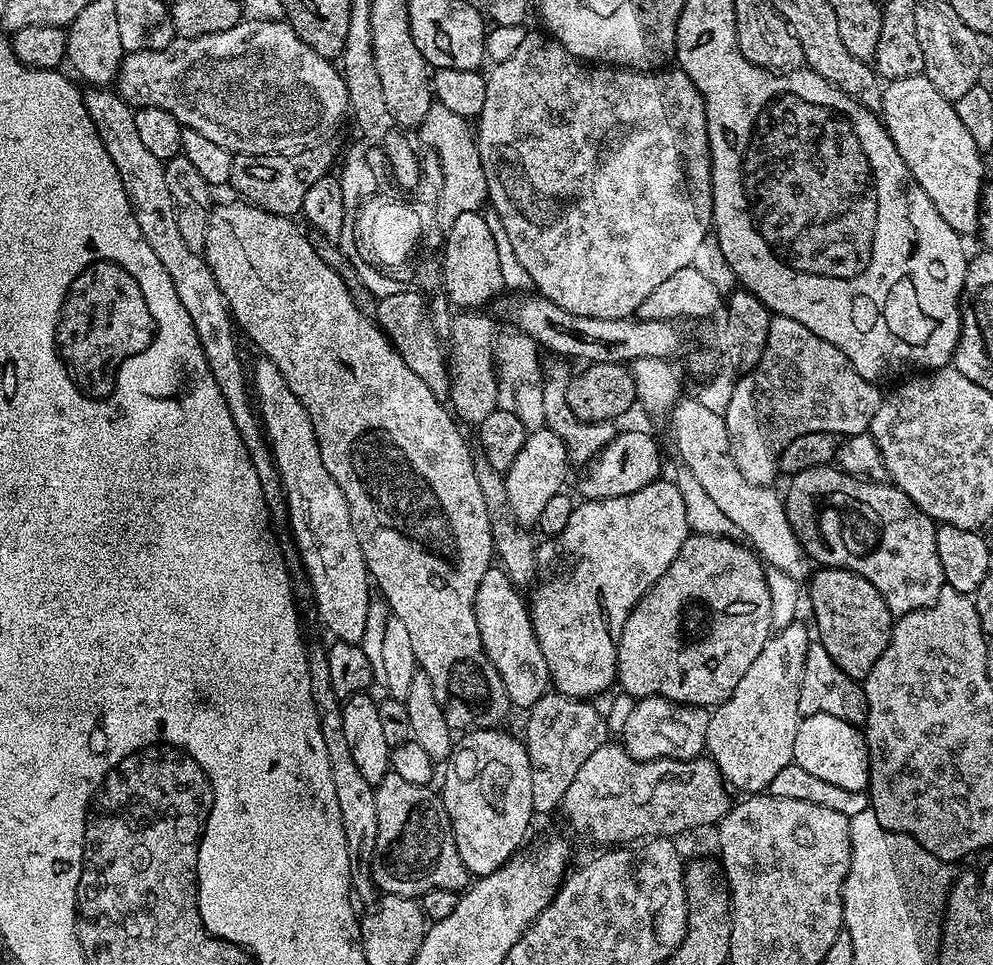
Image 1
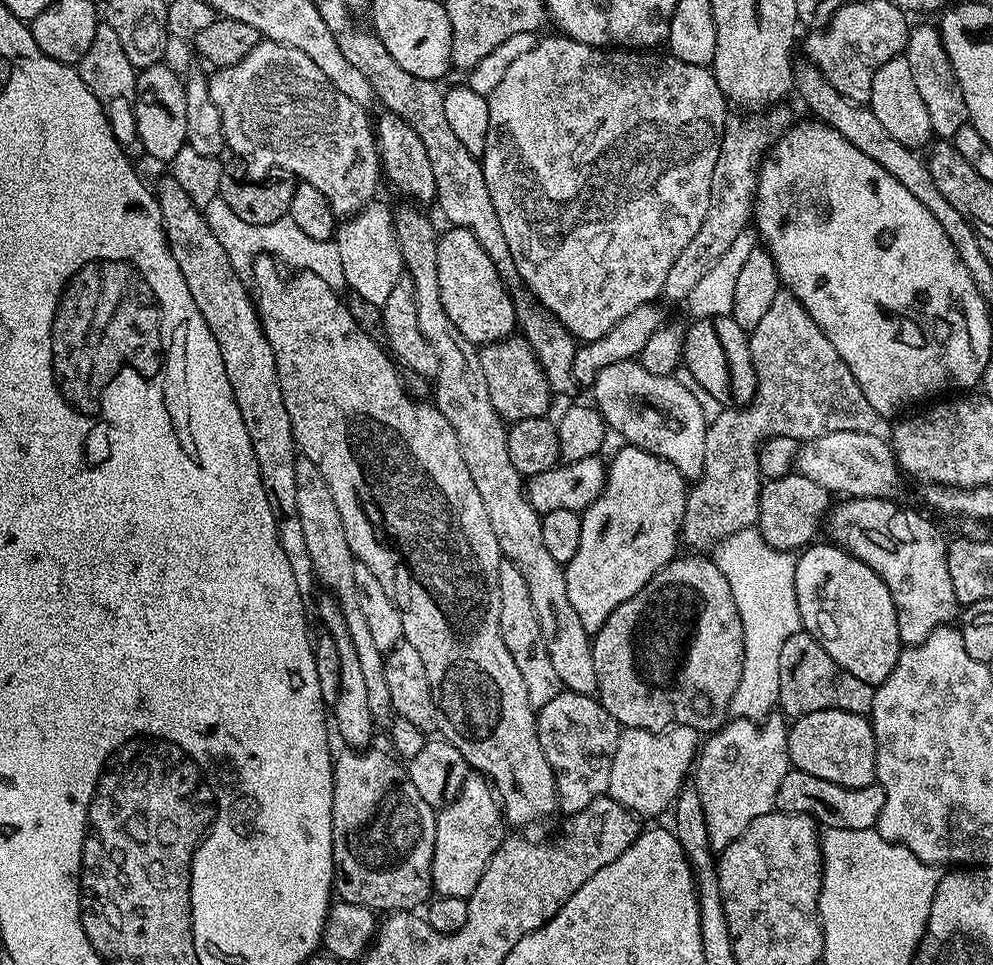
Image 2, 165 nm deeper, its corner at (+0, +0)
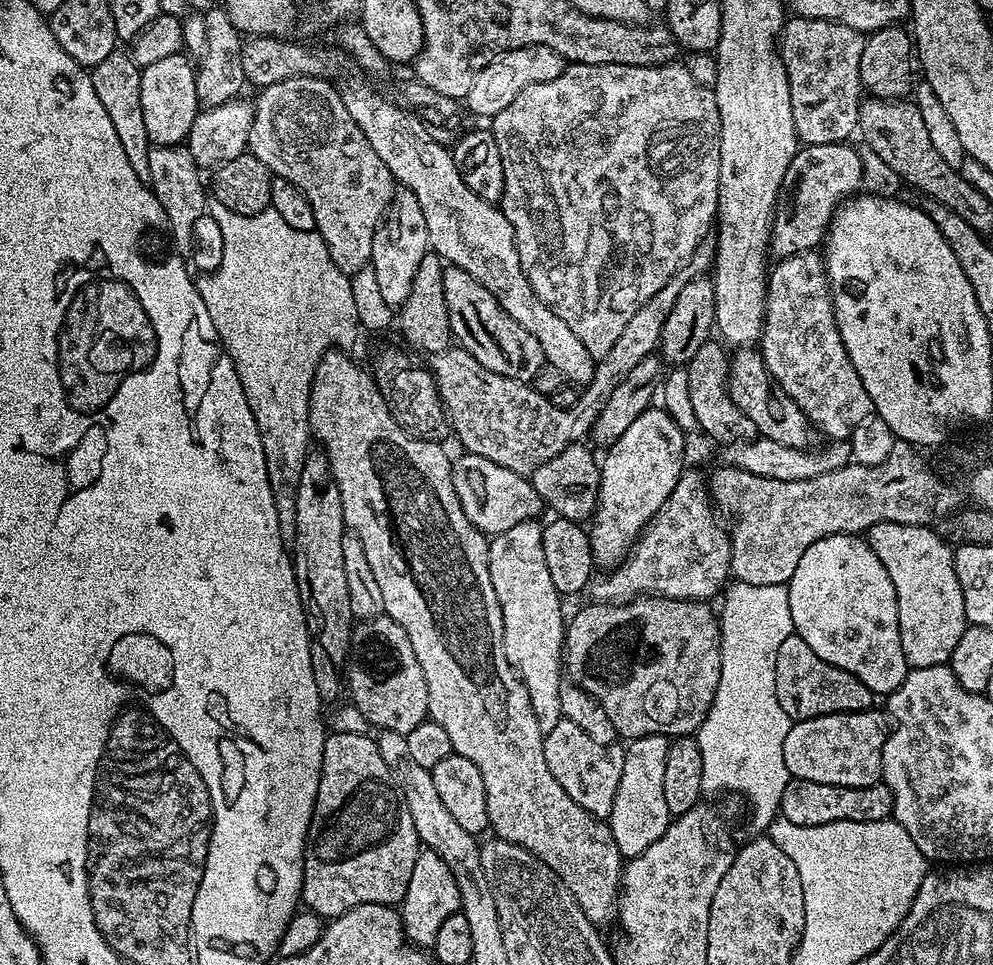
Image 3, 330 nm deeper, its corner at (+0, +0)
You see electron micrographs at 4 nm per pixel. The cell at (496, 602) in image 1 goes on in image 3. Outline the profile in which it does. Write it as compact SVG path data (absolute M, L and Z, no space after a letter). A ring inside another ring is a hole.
M523 520L518 526L510 526L502 534L491 537L488 545L488 565L490 566L490 582L494 582L494 594L498 594L498 606L502 606L502 642L506 650L506 658L516 669L520 681L530 694L530 706L534 710L534 718L538 718L538 726L543 732L554 730L562 718L562 701L559 700L562 683L562 653L564 650L564 634L566 631L566 615L560 591L550 579L550 570L546 570L546 557L542 555L542 527L536 520Z

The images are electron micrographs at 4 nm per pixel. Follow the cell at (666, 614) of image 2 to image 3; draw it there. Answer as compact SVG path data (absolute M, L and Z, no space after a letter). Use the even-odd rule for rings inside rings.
M638 596L635 600L627 602L588 602L588 605L569 619L564 634L564 650L562 653L566 672L570 675L571 683L586 690L606 710L606 718L614 722L617 733L628 740L637 740L643 736L692 736L702 726L714 702L714 694L718 690L720 677L720 621L717 613L712 612L713 605L702 600L672 600L668 596Z

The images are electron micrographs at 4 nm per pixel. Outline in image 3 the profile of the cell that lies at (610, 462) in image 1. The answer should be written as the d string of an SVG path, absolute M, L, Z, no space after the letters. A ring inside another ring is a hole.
M473 452L460 454L460 457L452 460L452 481L466 518L470 518L472 525L489 538L510 530L510 526L518 526L518 522L523 520L536 520L539 512L546 508L544 499L538 494L538 490L534 490L527 475L506 470L506 466L498 466L498 462L490 462L490 458L482 458Z

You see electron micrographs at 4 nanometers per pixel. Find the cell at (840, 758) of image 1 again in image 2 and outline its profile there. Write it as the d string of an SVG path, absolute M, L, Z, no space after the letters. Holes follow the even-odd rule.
M818 710L793 719L788 730L788 759L795 771L814 774L814 778L826 778L826 782L838 782L838 786L870 786L876 780L876 739L872 721L868 716L850 714L846 710Z

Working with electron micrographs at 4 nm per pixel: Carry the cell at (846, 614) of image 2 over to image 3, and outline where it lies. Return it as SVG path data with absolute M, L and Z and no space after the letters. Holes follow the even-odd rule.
M856 534L846 536L827 536L798 562L794 574L788 580L788 597L790 598L790 618L795 635L801 636L826 662L854 674L854 678L862 681L873 694L891 694L902 686L906 674L910 671L906 658L902 654L902 638L898 626L898 606L894 594L894 582L890 582L890 574L886 574L886 566L874 554L867 539Z

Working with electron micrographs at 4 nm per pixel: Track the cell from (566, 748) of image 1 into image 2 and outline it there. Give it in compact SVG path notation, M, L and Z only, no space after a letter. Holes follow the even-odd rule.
M561 690L546 706L536 712L538 742L556 779L556 803L564 814L581 812L610 786L610 766L622 726L604 709L595 695L587 696Z

